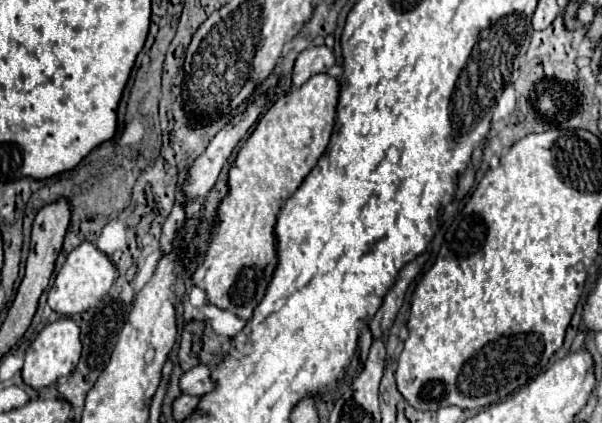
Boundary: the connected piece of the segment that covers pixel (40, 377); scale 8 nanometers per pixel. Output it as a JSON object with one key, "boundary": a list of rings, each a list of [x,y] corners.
{"boundary":[[[59,318],[47,326],[43,326],[35,340],[31,342],[29,350],[25,352],[25,364],[21,370],[21,378],[27,386],[39,390],[45,386],[51,386],[57,378],[69,376],[71,370],[77,366],[81,356],[81,340],[79,340],[79,328],[71,318]]]}

